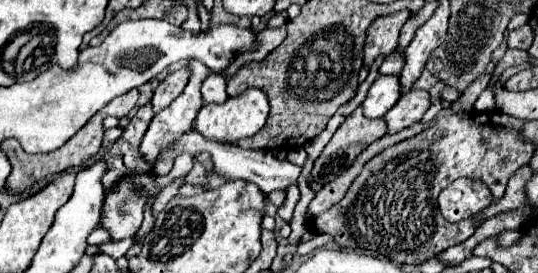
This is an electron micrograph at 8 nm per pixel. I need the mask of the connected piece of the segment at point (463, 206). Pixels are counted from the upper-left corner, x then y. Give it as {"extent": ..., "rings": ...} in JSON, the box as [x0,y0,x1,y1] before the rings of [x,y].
{"extent":[438,179,492,221],"rings":[[[456,179],[438,197],[440,211],[448,221],[460,221],[480,213],[492,203],[488,187],[478,179]]]}

